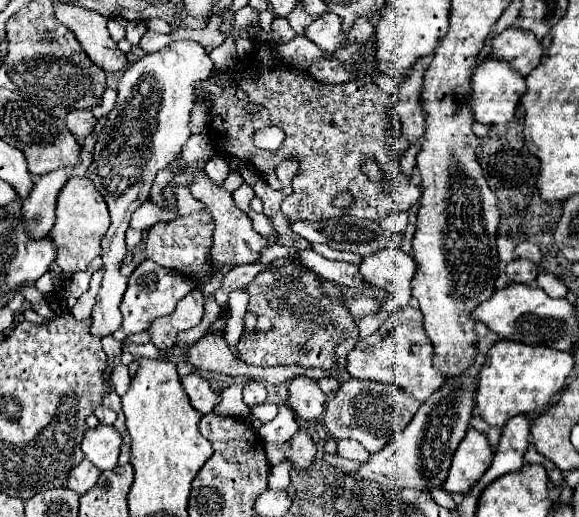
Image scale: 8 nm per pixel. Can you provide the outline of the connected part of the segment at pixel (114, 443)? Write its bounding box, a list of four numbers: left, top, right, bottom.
[81,425,123,471]

